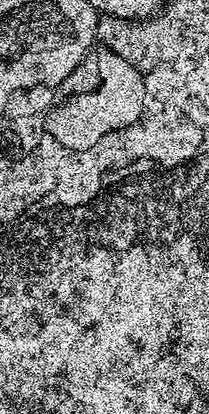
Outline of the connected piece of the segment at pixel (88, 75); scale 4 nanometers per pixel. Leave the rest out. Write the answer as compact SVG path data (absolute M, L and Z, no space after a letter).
M89 50L78 68L74 68L74 72L60 83L58 90L64 95L49 112L46 129L58 144L62 144L62 148L89 150L110 132L133 126L140 120L146 96L145 75L141 71L139 74L122 55L115 54L120 52L112 50Z

